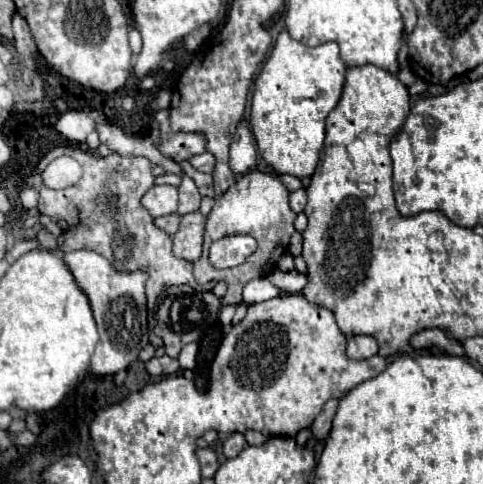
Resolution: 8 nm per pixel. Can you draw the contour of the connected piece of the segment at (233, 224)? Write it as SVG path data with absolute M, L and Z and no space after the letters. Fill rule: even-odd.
M248 171L246 175L238 177L236 183L216 201L208 219L206 219L206 233L204 233L204 253L198 261L194 261L194 277L198 283L208 283L212 279L228 281L228 293L224 295L224 303L234 305L242 299L242 289L250 279L266 277L278 263L280 255L288 251L290 237L294 233L294 219L296 213L290 209L288 203L290 189L280 181L278 175L264 173L264 171ZM226 233L248 233L258 241L258 249L246 259L246 263L232 267L232 269L214 269L208 261L208 249L214 241L222 239Z

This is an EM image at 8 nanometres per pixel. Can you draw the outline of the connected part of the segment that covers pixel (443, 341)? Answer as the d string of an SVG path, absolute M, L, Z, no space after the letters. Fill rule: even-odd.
M424 329L424 331L416 333L414 337L410 337L410 345L416 351L428 349L428 347L438 347L438 349L442 349L448 355L466 357L462 345L456 339L452 339L446 329Z

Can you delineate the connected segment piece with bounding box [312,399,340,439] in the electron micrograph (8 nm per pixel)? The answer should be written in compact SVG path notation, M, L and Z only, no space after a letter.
M330 399L330 401L324 405L322 413L316 417L316 421L312 423L312 431L314 431L314 437L316 437L316 439L326 439L326 437L328 437L328 433L330 433L330 429L332 429L334 413L336 413L336 409L338 409L338 401L340 401L340 399Z

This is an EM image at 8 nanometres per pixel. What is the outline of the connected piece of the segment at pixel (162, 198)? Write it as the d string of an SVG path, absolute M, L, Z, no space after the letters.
M154 185L144 197L142 205L152 213L152 217L170 215L178 209L178 189L172 185Z

